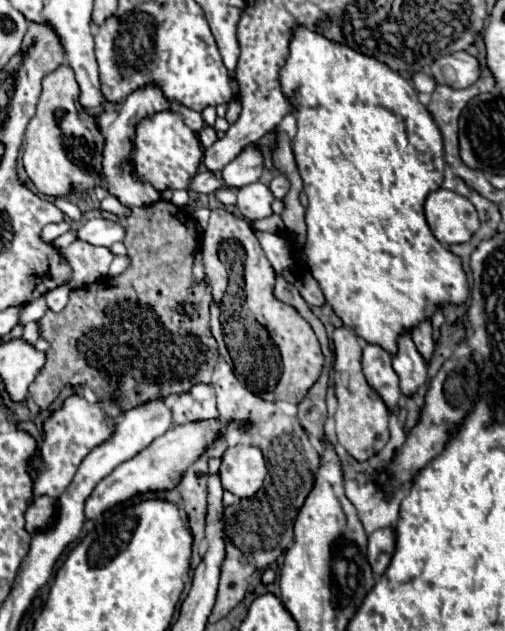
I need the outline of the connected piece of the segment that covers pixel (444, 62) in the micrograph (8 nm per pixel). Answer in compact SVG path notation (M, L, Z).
M452 52L432 64L432 74L438 84L466 88L478 80L480 66L478 60L468 52Z

